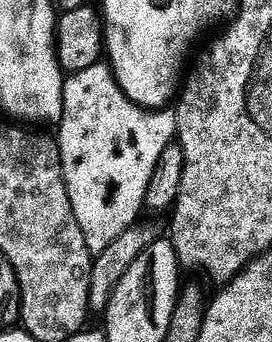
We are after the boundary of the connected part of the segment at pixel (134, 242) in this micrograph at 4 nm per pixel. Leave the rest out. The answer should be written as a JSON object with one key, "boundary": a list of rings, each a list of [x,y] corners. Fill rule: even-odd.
{"boundary":[[[100,62],[66,77],[64,114],[57,131],[68,197],[94,256],[89,307],[92,313],[101,314],[135,258],[162,239],[163,232],[155,224],[130,226],[144,211],[149,182],[161,154],[174,143],[177,114],[139,107],[122,91],[112,67]]]}

